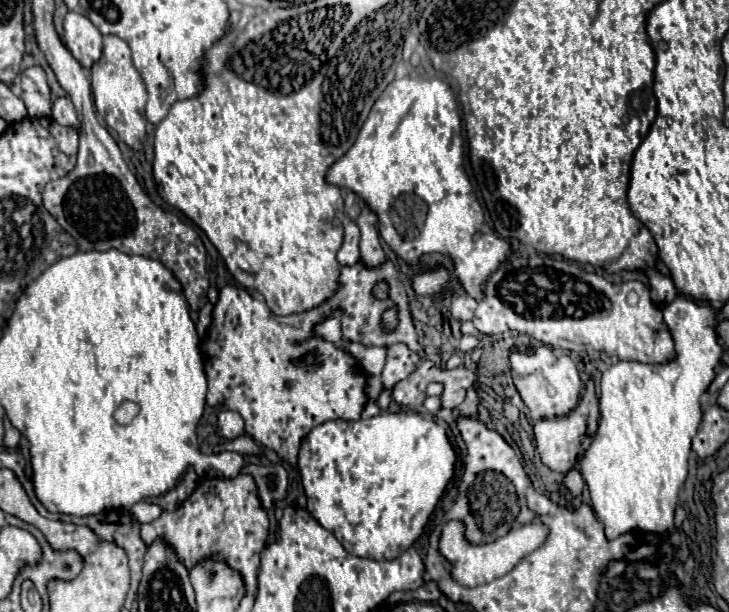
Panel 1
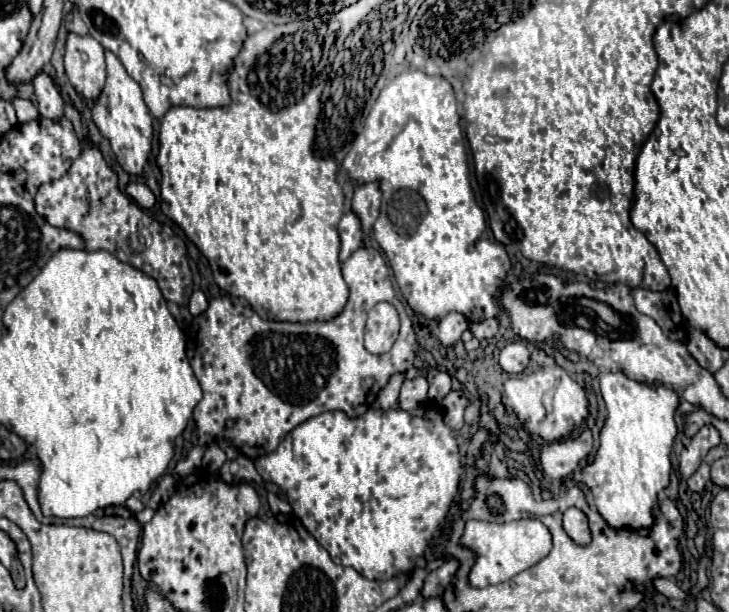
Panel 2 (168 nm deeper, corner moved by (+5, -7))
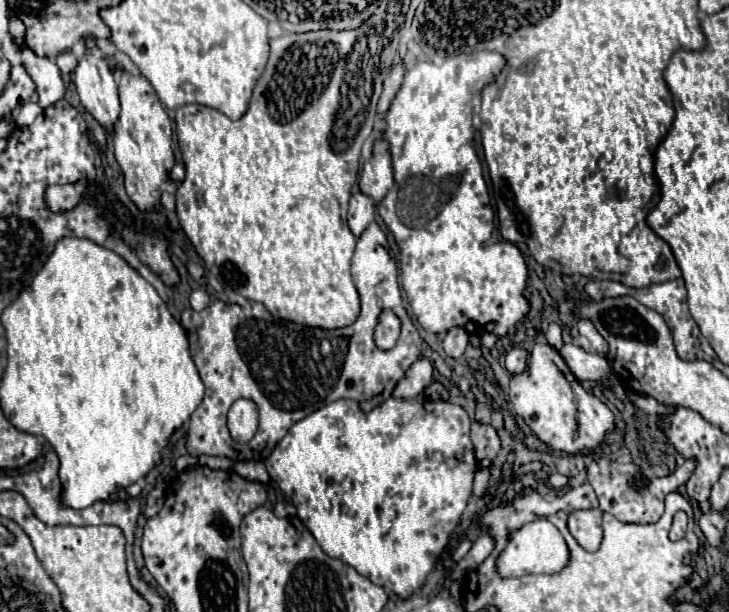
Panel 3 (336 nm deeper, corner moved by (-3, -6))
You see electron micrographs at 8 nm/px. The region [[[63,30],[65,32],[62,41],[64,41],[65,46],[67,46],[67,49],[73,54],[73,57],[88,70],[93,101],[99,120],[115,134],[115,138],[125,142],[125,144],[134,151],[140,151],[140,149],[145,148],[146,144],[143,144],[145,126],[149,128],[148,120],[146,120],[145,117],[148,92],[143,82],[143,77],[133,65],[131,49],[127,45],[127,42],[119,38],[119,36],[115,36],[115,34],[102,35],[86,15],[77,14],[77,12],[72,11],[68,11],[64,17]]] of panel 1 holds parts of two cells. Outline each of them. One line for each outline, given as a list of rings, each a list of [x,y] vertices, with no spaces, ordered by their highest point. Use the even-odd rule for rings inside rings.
[[[68,11],[67,15],[63,20],[63,30],[65,31],[63,34],[62,41],[64,41],[67,49],[73,54],[73,57],[78,60],[79,63],[83,65],[88,71],[92,68],[94,62],[97,62],[99,58],[101,58],[102,54],[102,34],[99,32],[99,29],[93,25],[91,20],[87,18],[86,15],[77,14],[77,12]]]
[[[115,34],[102,35],[101,58],[94,62],[88,74],[99,120],[115,134],[115,138],[125,142],[134,151],[145,148],[145,126],[149,128],[145,117],[148,92],[143,77],[133,65],[131,49],[127,42]]]

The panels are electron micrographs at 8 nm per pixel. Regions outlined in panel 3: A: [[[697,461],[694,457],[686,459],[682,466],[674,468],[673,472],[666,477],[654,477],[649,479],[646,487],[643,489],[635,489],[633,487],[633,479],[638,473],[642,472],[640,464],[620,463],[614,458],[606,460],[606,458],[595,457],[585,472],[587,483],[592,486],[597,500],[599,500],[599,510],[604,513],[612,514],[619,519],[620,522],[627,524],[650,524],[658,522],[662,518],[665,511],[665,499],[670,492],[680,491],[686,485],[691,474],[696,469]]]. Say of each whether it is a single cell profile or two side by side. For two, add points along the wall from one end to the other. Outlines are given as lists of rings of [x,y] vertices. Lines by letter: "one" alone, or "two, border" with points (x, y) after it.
A: one

